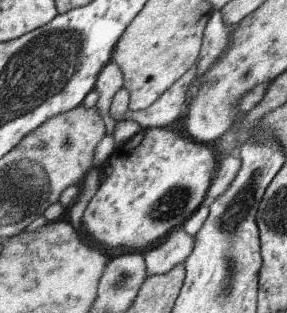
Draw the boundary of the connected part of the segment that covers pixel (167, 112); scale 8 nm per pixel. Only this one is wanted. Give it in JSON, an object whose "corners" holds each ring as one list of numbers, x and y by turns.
{"corners":[[200,55,196,58,195,63,190,66,190,69,177,82,174,82,160,98,156,99,150,107,142,111,128,110,124,114,124,120,133,119,144,129,165,126,183,116,184,111,186,111,184,105,186,91,192,85,198,61,200,61]]}

